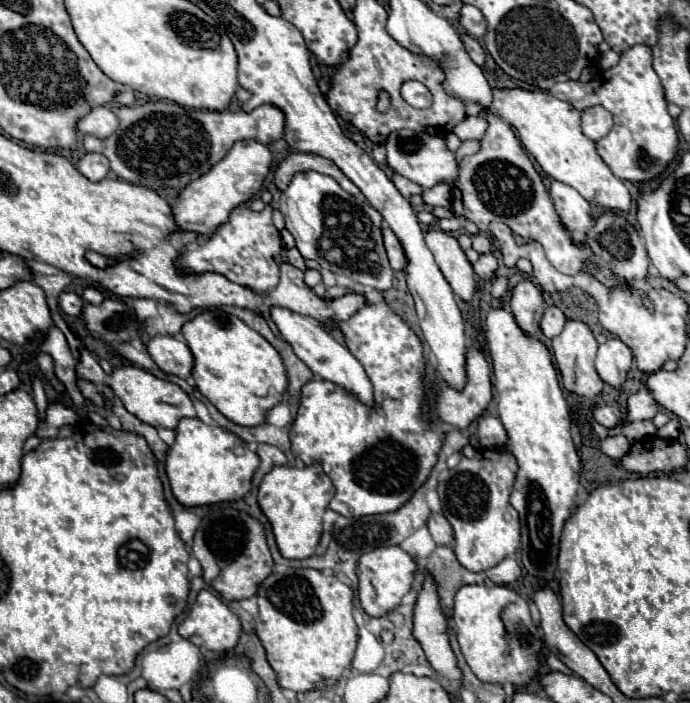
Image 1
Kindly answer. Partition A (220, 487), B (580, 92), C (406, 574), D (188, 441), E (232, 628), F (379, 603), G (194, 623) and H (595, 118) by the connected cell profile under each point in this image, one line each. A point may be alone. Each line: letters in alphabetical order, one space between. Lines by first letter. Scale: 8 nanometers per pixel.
A D
B
C F
E G
H

